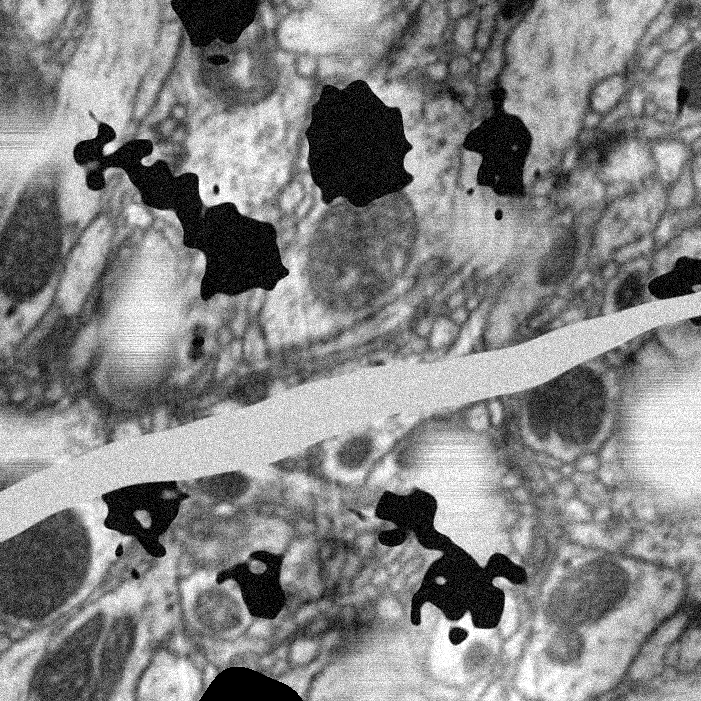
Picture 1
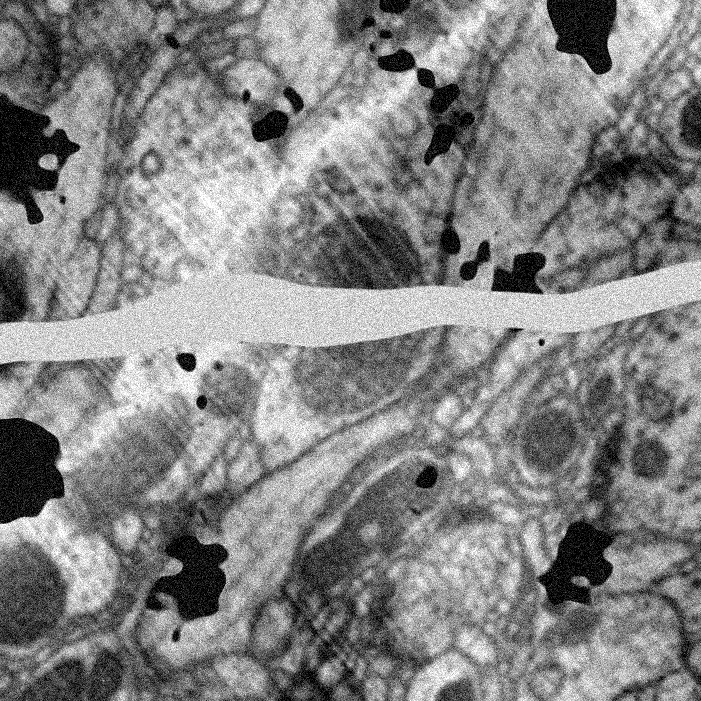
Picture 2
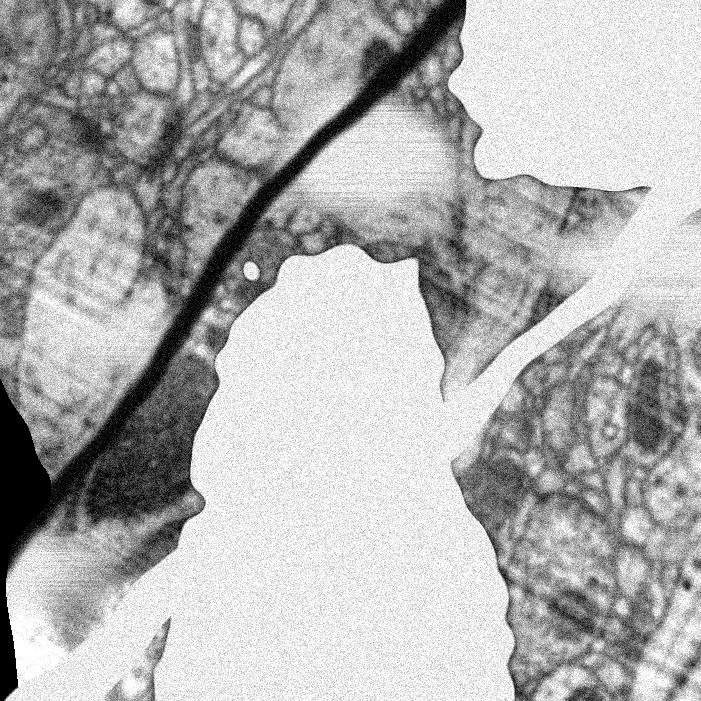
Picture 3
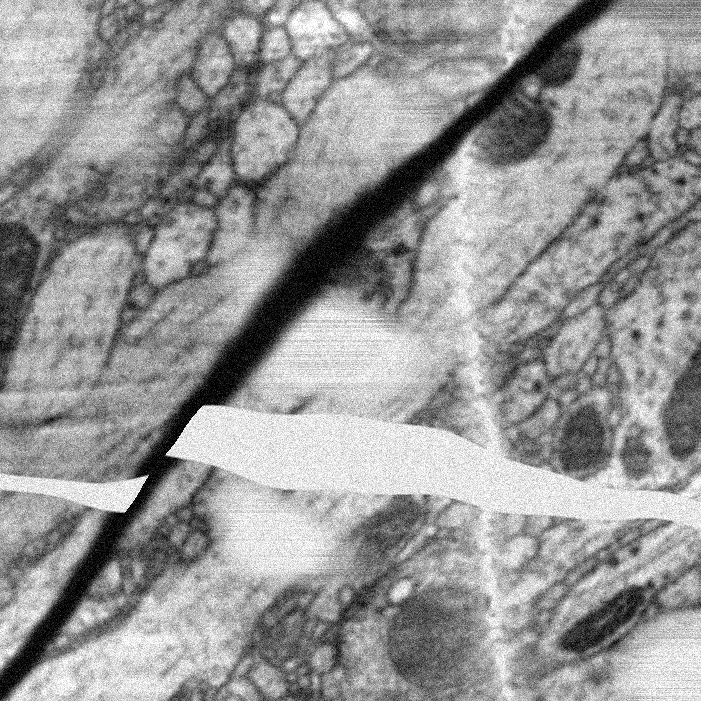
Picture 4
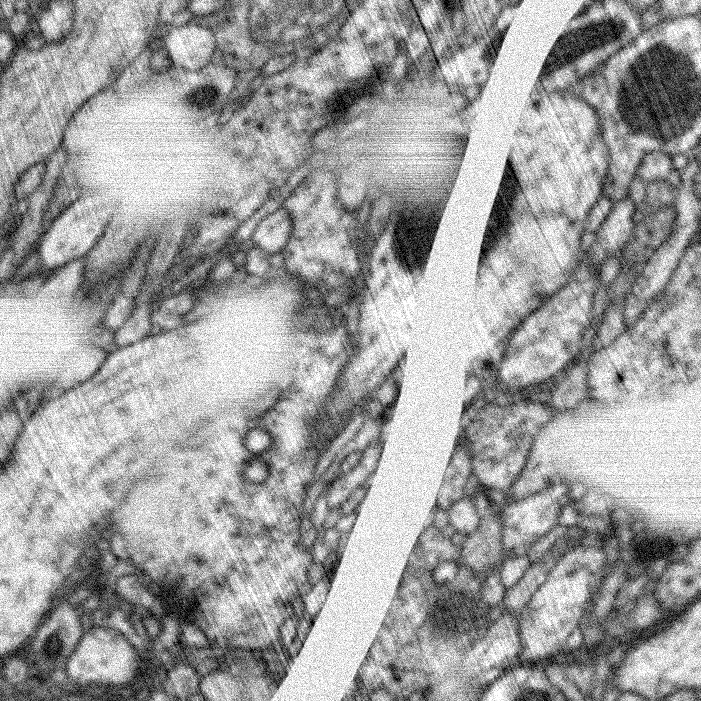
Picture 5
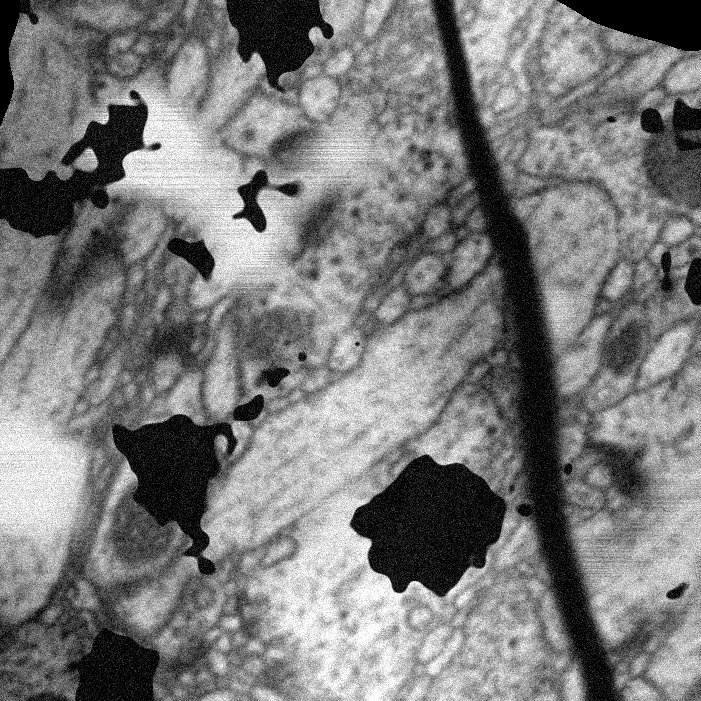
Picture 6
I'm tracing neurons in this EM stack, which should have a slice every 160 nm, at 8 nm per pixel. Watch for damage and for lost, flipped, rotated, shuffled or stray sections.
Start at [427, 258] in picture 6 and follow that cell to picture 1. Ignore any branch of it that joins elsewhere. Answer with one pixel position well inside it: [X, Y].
[248, 110]

